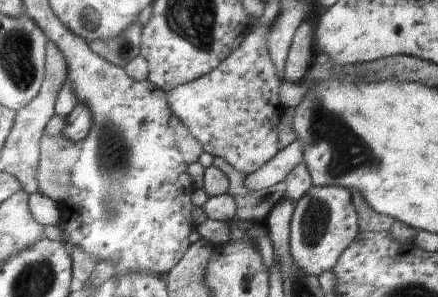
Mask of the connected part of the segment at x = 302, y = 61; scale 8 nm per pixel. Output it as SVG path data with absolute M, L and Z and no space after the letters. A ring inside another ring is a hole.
M307 21L302 22L297 31L293 33L293 41L289 48L289 55L285 61L285 81L292 84L300 84L306 77L310 63L312 62L312 46L315 37L313 25Z

